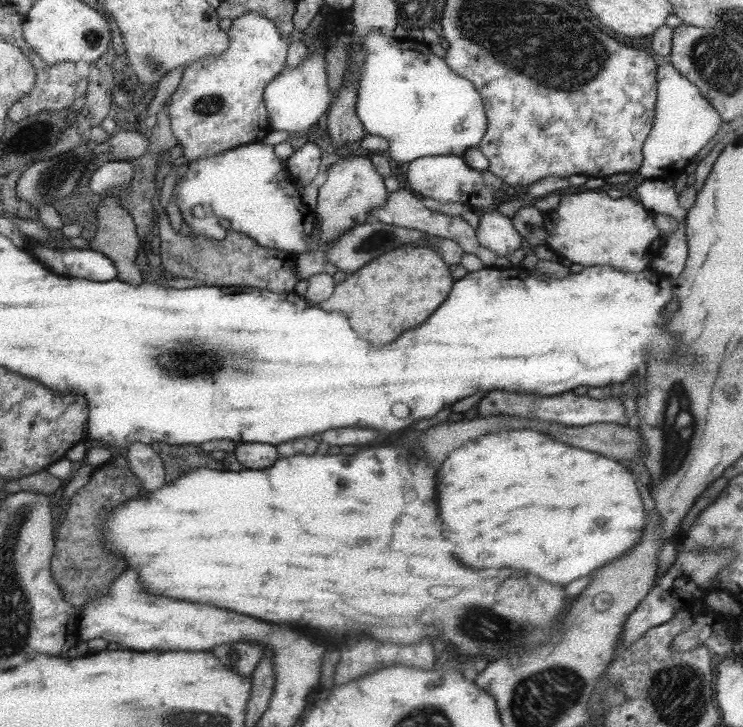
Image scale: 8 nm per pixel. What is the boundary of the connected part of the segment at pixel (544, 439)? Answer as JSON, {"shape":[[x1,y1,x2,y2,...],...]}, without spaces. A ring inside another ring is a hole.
{"shape":[[533,430,479,436,451,452,439,472,445,540,471,568,525,570,567,584,634,548,645,527,633,476,613,459,593,456]]}

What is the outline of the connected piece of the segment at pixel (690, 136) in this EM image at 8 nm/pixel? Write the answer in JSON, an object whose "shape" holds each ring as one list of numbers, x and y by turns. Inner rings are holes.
{"shape":[[670,64,656,66,656,110,653,124,643,146,643,163,637,168,637,174,643,179,673,178,691,163,695,156,719,130,719,113,704,100,700,90,681,76]]}

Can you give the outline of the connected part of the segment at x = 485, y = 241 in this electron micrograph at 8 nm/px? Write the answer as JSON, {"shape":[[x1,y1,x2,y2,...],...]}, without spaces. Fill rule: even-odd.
{"shape":[[499,211,479,212,478,226,474,230,477,242,491,252,495,251,498,257,505,257,512,250,520,247,521,237,512,225,512,220,505,215,501,215]]}

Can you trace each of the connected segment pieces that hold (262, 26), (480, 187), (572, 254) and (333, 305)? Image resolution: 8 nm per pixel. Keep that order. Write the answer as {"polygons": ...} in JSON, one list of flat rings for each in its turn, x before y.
{"polygons":[[[247,11,234,18,226,34,229,47,225,52,185,67,179,86,167,99,170,127,178,144,183,146,181,158,185,164,223,154,244,144,260,142,271,131,263,94,268,84,285,68,287,44,279,37,273,22,255,11]],[[437,155,424,156,407,166,407,184,414,194,431,198,435,202,461,202,475,210,482,210,493,202,493,192,501,186,501,180,487,170,479,172,469,168,462,156]],[[603,192,569,194,569,196,561,198,561,202,555,210,543,214,543,220,545,220,543,226,551,228,551,234,547,236,545,246,549,246,557,256,561,252,563,258,584,267,609,265,624,273,643,271,648,269,649,264,659,254,663,245,663,237,660,235,660,229,655,228,653,217,651,214,647,214,647,209,633,195,629,198,611,200]],[[401,246,393,252,387,252,383,256,377,256,377,260,371,260,361,268,361,272,355,271,353,276,337,283,332,295,323,303,318,303,317,308,325,312,345,312,349,320,353,320,353,328,361,332,361,336,369,336,369,340,377,340,381,344,395,340,401,332,419,326,445,298,451,288,451,276,443,260,437,256,437,252,423,248,423,246]]]}

